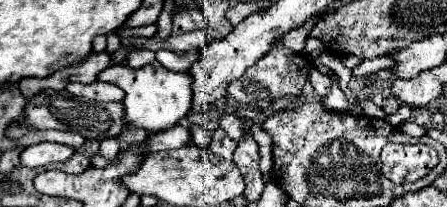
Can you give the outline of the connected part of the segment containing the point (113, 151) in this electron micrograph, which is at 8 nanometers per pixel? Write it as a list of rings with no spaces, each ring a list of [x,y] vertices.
[[[112,137],[112,139],[104,139],[102,143],[100,143],[100,155],[104,157],[104,155],[108,155],[108,157],[116,157],[120,153],[120,149],[118,149],[118,141],[116,141],[116,137]]]

